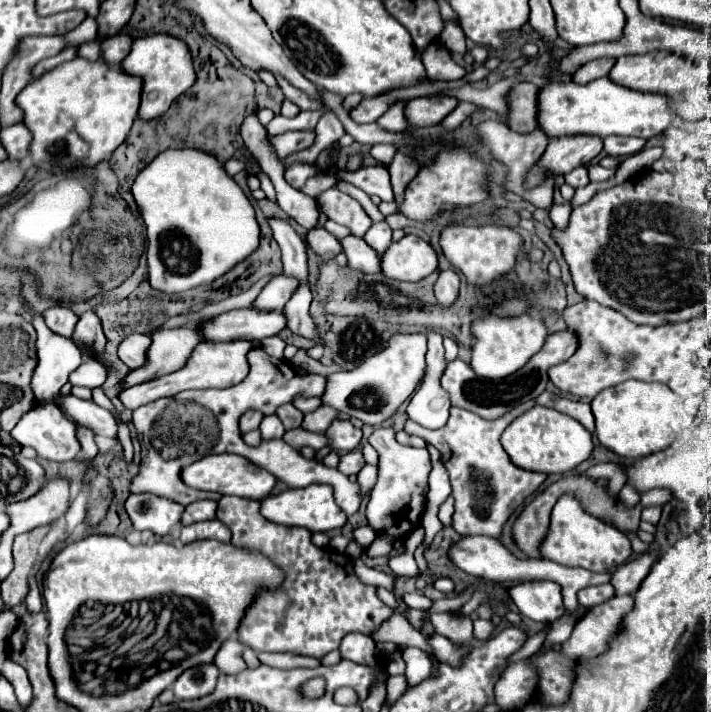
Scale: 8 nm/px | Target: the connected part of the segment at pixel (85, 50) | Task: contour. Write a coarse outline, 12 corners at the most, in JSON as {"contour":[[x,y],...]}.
{"contour":[[100,40],[82,44],[78,56],[100,60]]}

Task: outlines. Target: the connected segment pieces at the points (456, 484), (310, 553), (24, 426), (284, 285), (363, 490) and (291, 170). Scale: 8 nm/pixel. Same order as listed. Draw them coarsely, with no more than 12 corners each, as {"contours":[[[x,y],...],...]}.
{"contours":[[[452,406],[448,424],[404,432],[438,448],[456,532],[498,538],[546,480],[512,464],[496,420]],[[222,496],[232,544],[286,574],[248,606],[254,652],[322,658],[392,614],[352,558]],[[36,404],[12,438],[52,462],[80,452],[76,422],[54,404]],[[276,276],[262,288],[252,306],[282,310],[298,282]],[[366,464],[357,474],[360,498],[374,488],[378,470]],[[294,162],[286,166],[284,178],[296,190],[318,174],[316,164]]]}

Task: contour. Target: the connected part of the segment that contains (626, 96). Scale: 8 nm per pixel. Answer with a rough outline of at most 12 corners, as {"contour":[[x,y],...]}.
{"contour":[[598,78],[538,90],[538,128],[652,138],[674,112],[666,96]]}

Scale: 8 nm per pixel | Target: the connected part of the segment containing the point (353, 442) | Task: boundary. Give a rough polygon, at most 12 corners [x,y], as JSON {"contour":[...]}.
{"contour":[[334,418],[324,436],[338,452],[354,450],[362,430]]}

